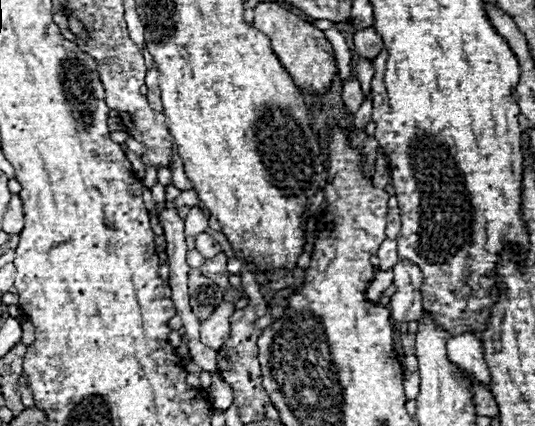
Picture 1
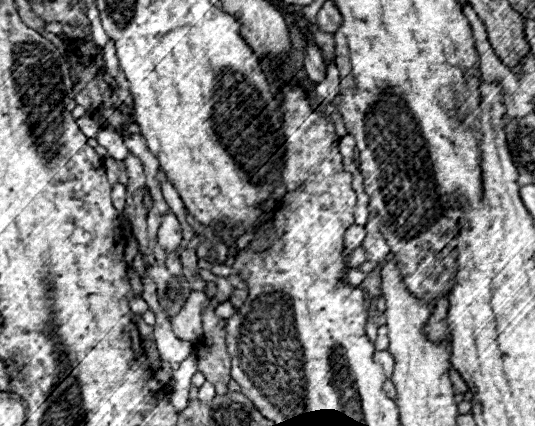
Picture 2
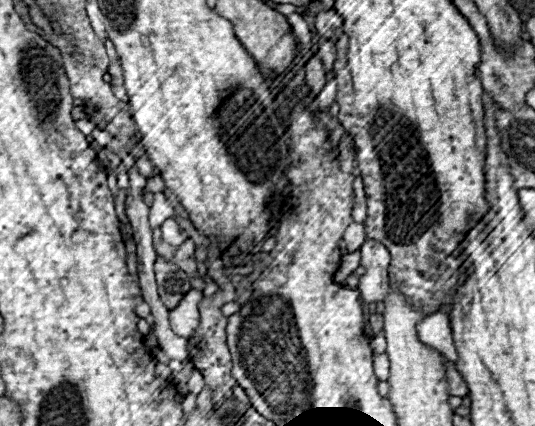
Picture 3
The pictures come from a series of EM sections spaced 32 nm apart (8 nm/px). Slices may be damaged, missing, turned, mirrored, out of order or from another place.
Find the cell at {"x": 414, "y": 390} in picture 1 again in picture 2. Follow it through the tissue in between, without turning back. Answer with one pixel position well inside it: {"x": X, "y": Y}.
{"x": 385, "y": 359}

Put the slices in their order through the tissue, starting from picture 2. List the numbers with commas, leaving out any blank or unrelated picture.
2, 3, 1

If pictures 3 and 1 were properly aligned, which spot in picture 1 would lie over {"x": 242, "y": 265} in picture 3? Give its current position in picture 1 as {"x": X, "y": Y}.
{"x": 275, "y": 280}

